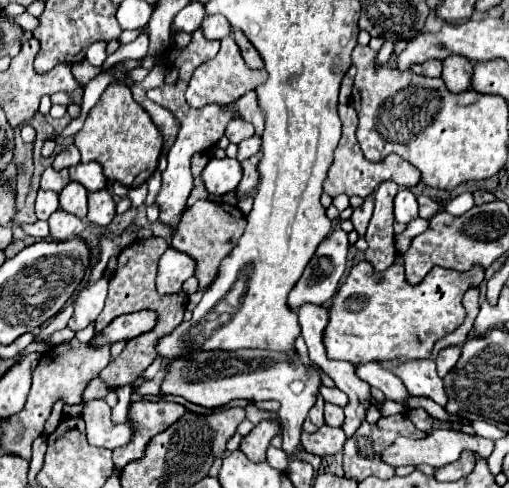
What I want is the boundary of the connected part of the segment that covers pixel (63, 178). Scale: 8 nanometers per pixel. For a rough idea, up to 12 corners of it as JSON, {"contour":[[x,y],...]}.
{"contour":[[47,168],[41,188],[61,192],[71,182],[69,170]]}

